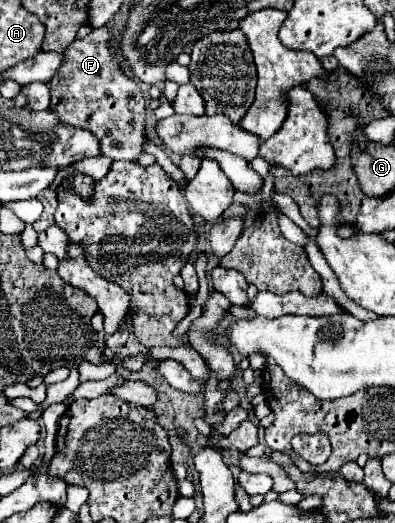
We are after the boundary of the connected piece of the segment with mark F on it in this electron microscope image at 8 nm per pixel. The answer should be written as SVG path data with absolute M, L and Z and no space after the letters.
M107 27L93 29L87 37L75 39L63 51L63 63L47 87L51 91L49 109L63 125L89 129L99 139L101 155L113 161L137 161L145 155L145 99L139 85L127 79L111 57Z

